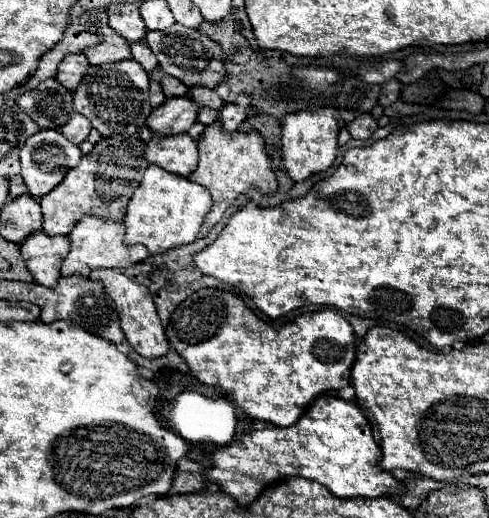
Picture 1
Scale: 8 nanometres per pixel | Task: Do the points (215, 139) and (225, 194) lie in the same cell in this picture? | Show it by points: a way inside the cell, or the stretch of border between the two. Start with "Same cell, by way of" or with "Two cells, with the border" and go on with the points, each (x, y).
Same cell, by way of (215, 170)

